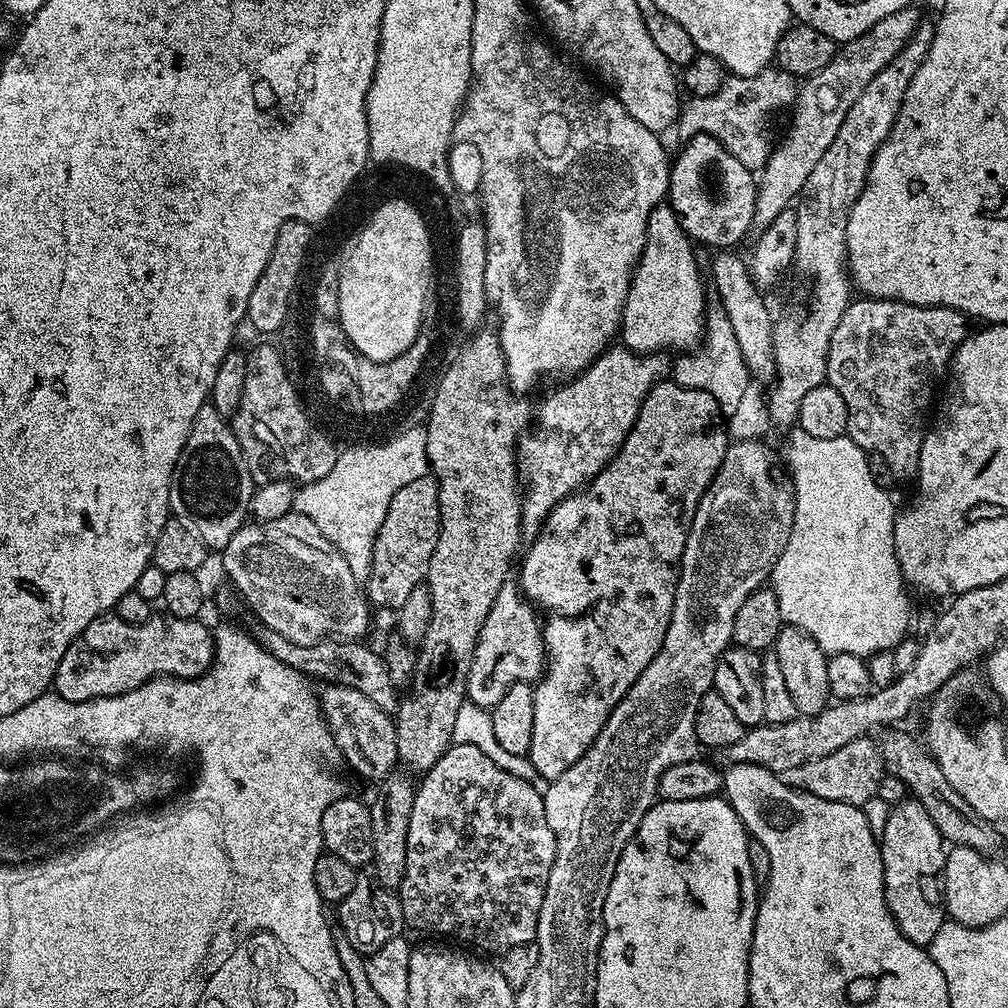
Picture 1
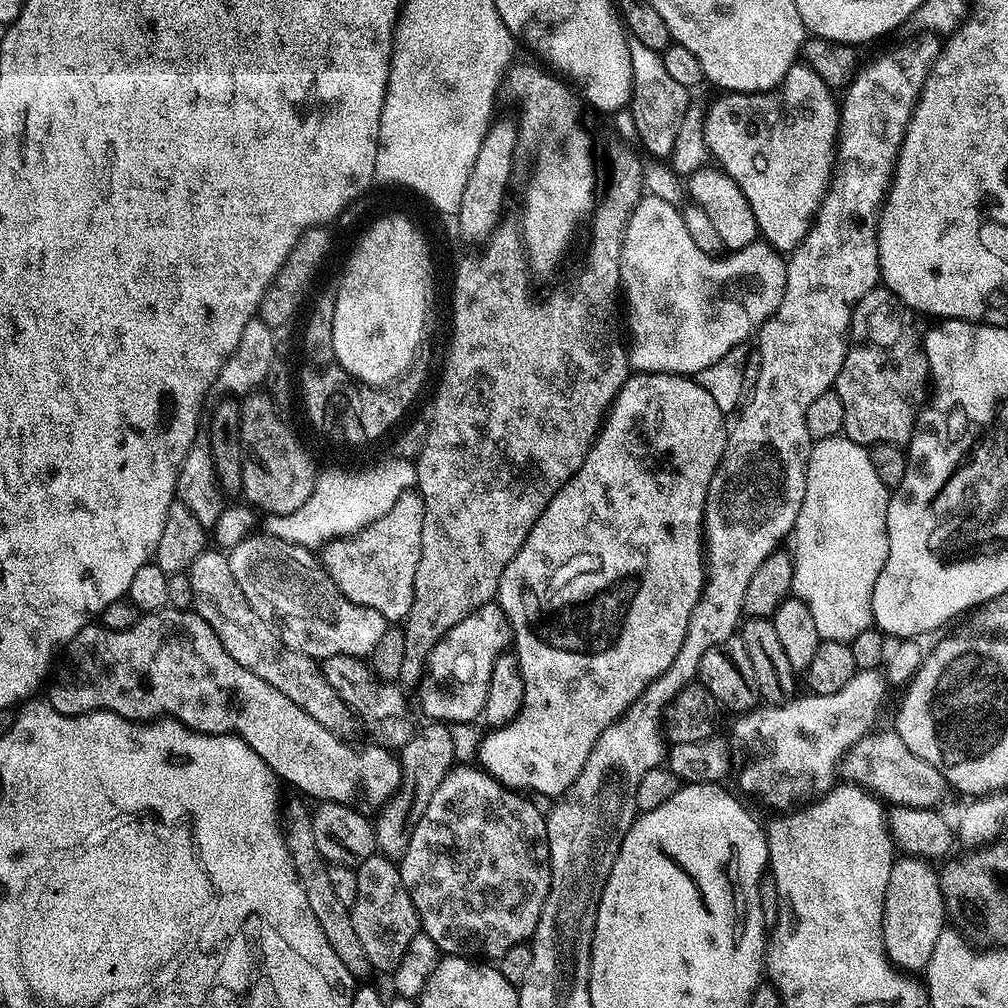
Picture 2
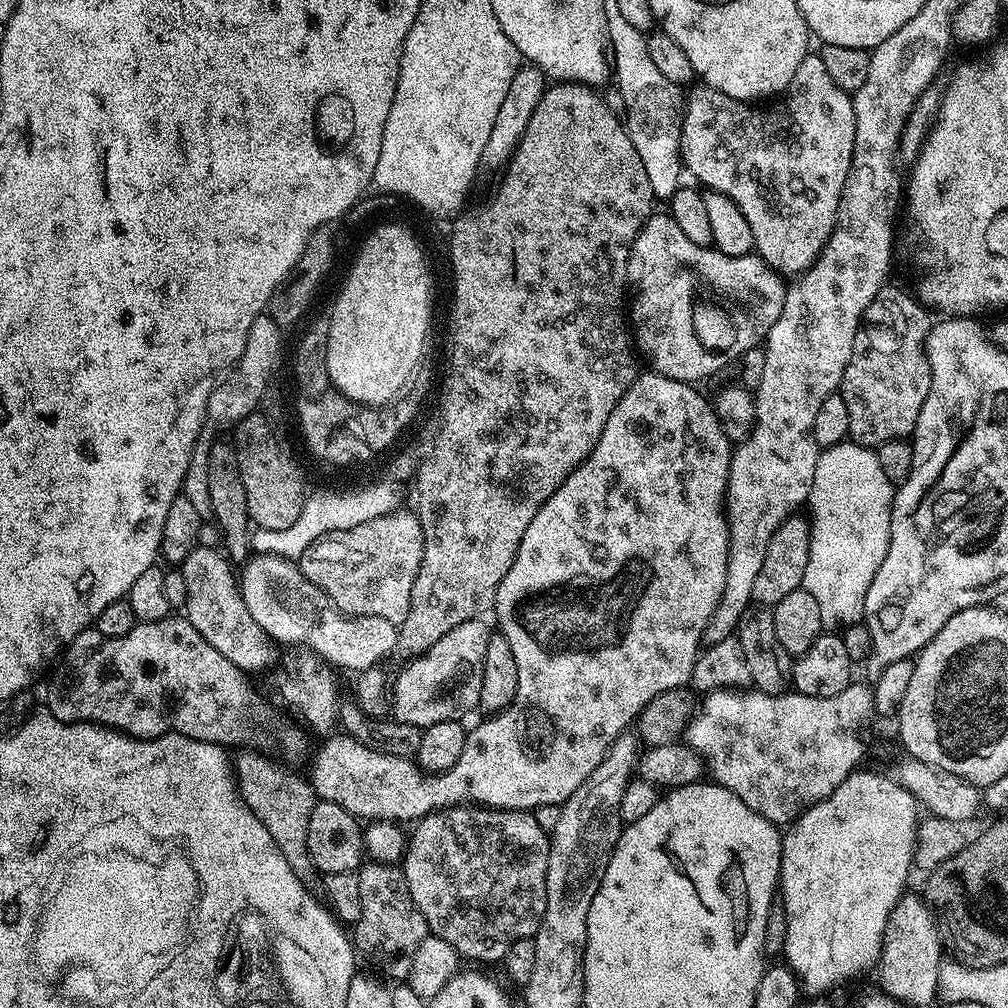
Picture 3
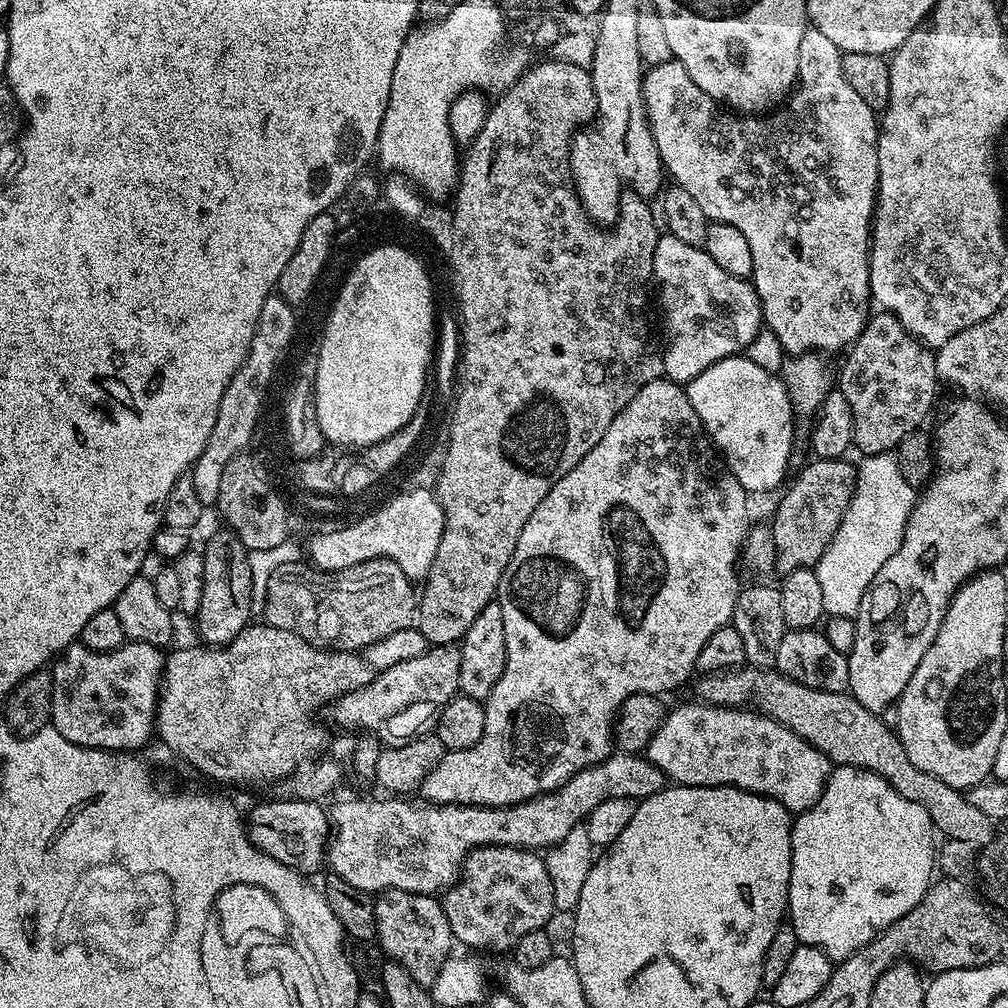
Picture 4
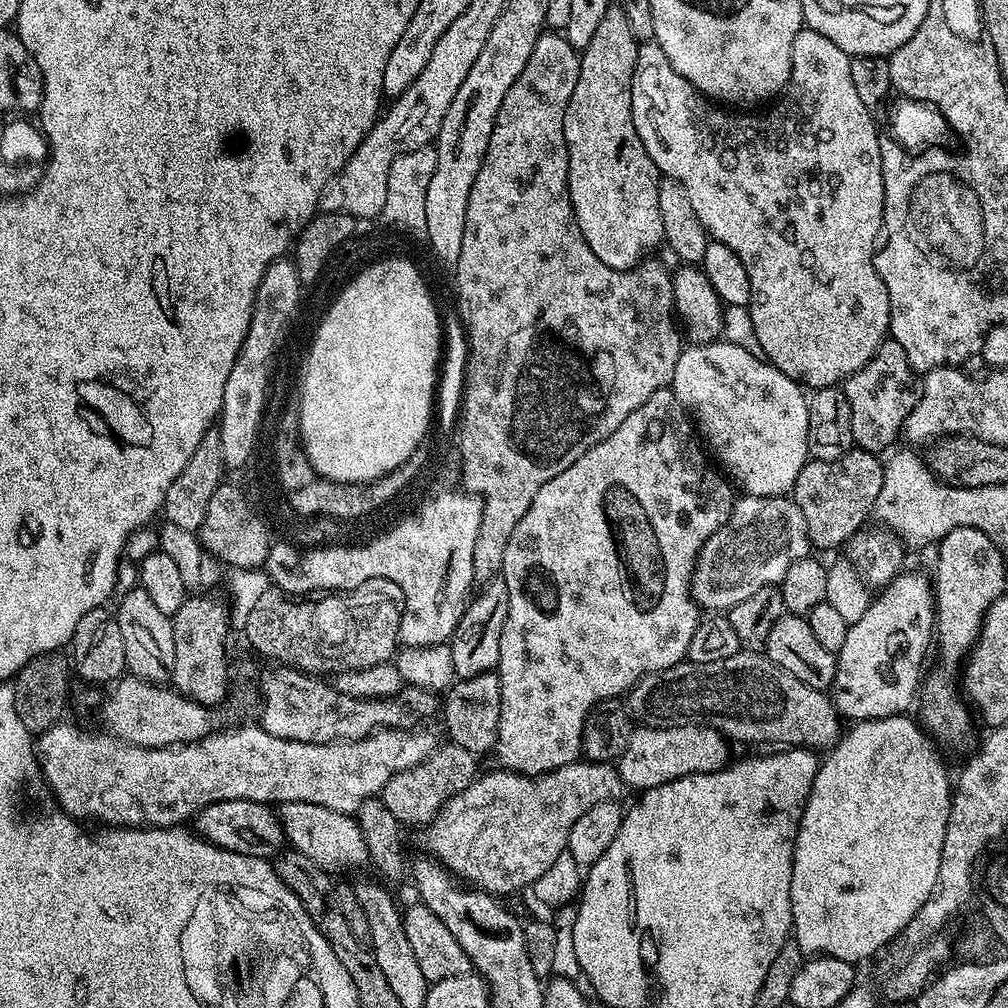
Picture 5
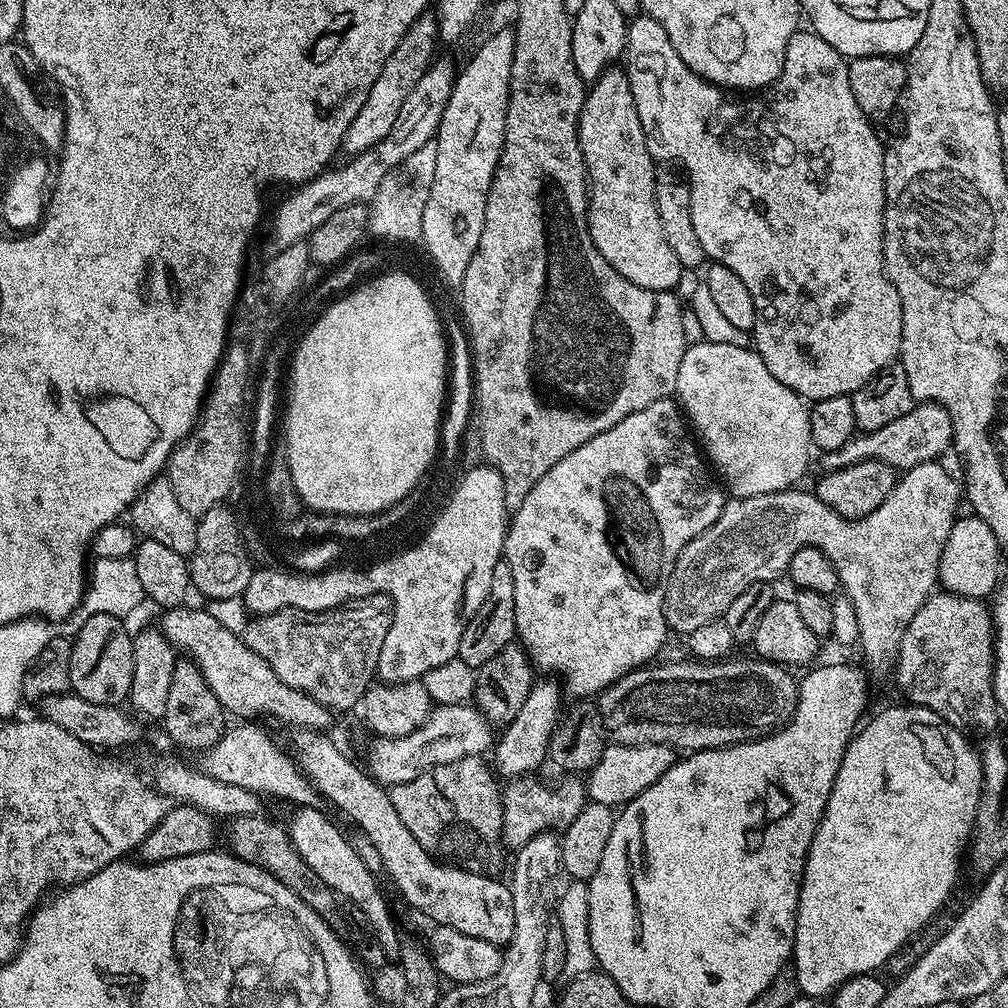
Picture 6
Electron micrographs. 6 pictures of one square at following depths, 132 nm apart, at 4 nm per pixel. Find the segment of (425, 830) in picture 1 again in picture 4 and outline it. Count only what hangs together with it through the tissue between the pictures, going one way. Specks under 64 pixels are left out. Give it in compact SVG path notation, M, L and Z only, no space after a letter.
M475 848L464 857L460 875L456 883L443 893L442 903L450 930L459 943L461 940L468 948L493 948L504 953L515 946L522 934L544 928L547 920L557 911L545 857L527 848Z

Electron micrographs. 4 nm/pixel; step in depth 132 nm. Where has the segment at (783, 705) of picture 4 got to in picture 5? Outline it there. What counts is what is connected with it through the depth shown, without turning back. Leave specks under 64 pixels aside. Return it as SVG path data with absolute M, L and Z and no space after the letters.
M741 650L734 658L726 658L723 662L681 662L644 676L627 693L626 703L633 721L645 728L700 724L703 728L718 730L729 741L741 740L744 744L831 750L842 735L842 717L827 691L806 686L806 682L798 682L794 674L786 674L786 670L770 662L767 655L747 650Z

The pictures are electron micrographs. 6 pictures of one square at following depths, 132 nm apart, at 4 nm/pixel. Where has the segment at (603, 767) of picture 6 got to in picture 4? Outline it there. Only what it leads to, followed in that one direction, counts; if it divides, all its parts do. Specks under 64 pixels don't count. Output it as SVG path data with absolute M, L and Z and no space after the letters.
M703 702L691 703L692 704L680 704L673 712L671 709L671 711L665 715L662 726L658 726L654 738L650 738L646 749L648 761L654 766L658 766L658 770L662 770L669 781L675 782L677 785L685 784L686 786L702 786L703 788L709 788L710 786L741 788L742 790L753 792L759 796L774 798L778 802L782 802L782 806L786 806L786 810L793 814L799 814L807 810L810 806L814 806L816 799L824 793L824 788L828 784L828 777L831 776L834 765L832 761L826 758L826 754L822 754L822 750L810 746L810 742L806 742L801 736L794 734L794 730L782 726L777 720L773 720L771 716L763 716L762 713L755 710L749 710L747 708L723 708L717 704L706 704Z

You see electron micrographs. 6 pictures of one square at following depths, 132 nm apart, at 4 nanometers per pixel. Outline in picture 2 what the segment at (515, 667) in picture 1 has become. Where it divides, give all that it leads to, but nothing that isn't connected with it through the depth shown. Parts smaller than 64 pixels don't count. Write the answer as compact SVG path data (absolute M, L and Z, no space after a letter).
M489 602L474 610L458 626L454 626L436 644L428 656L426 675L418 685L420 691L420 708L432 722L447 722L449 725L467 724L475 721L486 706L486 690L490 686L490 674L494 670L494 662L505 651L504 648L513 643L512 626L499 603Z

